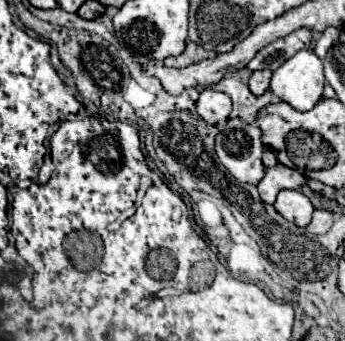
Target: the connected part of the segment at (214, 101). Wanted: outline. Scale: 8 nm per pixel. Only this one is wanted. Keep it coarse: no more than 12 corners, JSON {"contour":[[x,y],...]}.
{"contour":[[204,88],[196,102],[208,124],[230,116],[230,96]]}

